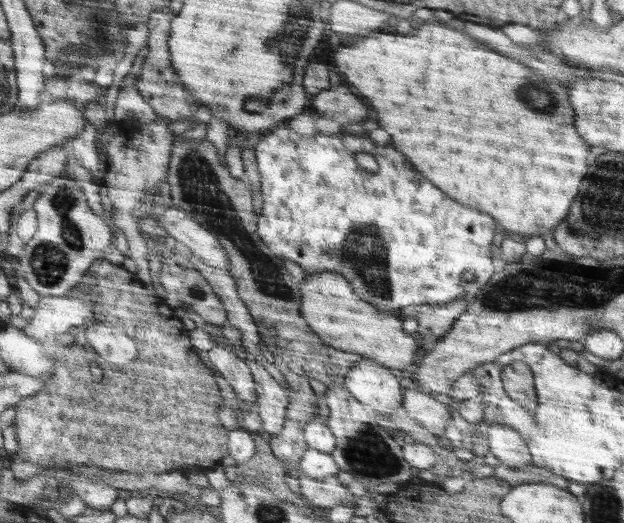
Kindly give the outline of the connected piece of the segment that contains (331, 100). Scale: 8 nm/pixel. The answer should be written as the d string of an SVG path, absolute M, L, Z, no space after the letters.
M344 85L318 93L313 109L318 111L320 117L332 117L332 120L342 126L360 123L368 117L368 107Z

